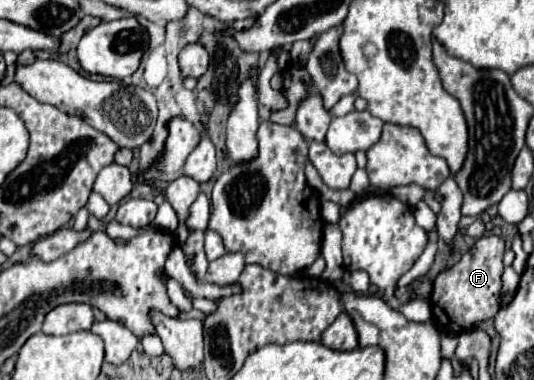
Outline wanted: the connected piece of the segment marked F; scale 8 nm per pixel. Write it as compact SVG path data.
M483 236L475 246L461 256L457 264L437 274L431 294L433 318L441 330L449 330L449 322L481 322L499 312L499 292L503 274L505 242L501 236Z

